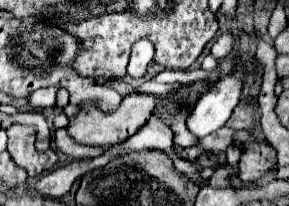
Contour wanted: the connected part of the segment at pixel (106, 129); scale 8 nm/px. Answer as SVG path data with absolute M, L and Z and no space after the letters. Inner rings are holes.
M134 93L134 95L128 95L122 99L120 107L108 115L96 111L96 107L92 107L90 103L88 105L80 105L82 113L74 119L70 119L70 127L68 127L68 133L74 141L78 143L84 143L84 145L100 145L100 147L112 147L116 143L122 143L124 139L128 139L130 135L134 135L134 131L138 131L146 119L152 115L154 107L158 103L156 101L148 101L148 95L142 95L142 93Z

